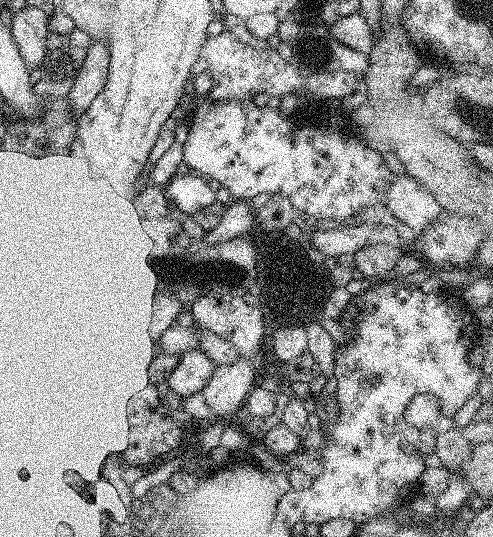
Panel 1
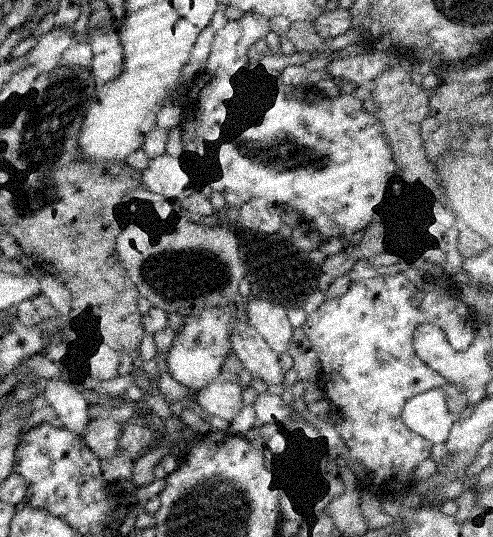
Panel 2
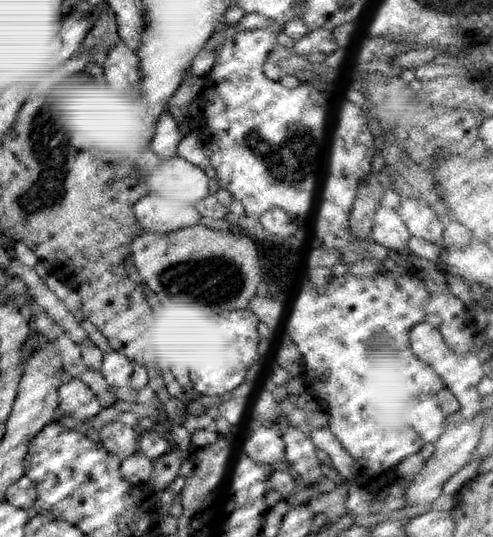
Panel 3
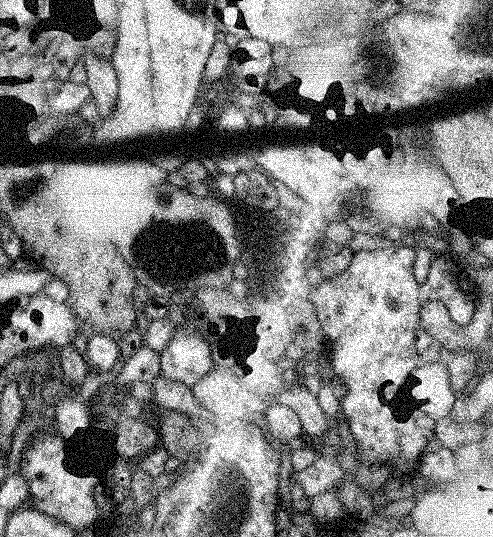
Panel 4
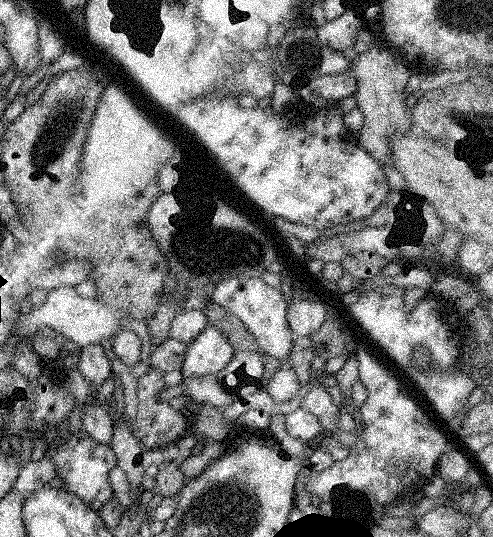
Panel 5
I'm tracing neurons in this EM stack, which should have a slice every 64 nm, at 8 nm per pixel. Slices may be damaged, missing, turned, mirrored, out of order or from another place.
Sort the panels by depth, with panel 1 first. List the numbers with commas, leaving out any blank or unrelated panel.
1, 5, 4, 2, 3

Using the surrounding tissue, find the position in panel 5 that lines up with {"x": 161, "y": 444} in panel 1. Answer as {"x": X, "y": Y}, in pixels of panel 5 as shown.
{"x": 176, "y": 430}

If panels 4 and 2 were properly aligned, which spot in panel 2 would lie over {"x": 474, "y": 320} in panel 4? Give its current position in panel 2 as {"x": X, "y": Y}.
{"x": 471, "y": 345}

